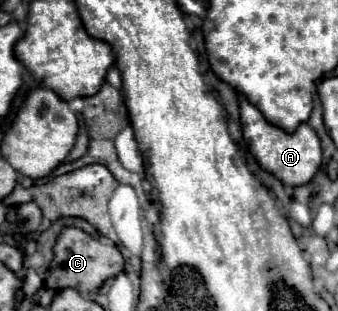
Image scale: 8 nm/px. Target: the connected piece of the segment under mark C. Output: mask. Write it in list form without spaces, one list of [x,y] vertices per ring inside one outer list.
[[[66,227],[54,245],[54,261],[50,265],[50,279],[46,281],[46,287],[56,291],[60,291],[62,287],[78,287],[82,295],[90,295],[98,291],[106,279],[118,275],[122,269],[124,257],[116,245],[104,245],[82,229]]]

